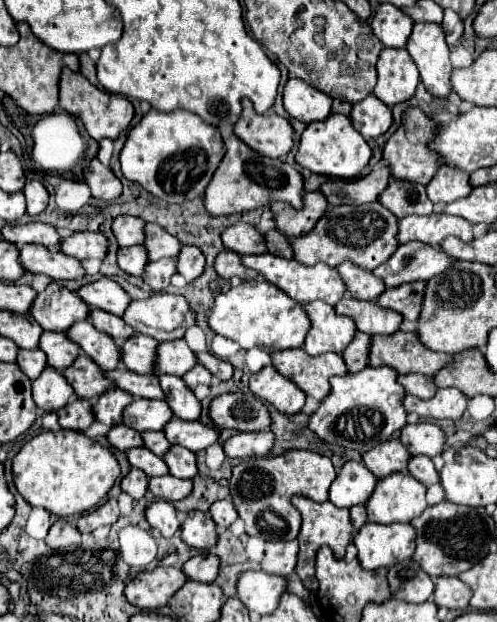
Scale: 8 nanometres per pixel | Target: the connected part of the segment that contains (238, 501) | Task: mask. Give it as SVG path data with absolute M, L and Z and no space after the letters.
M286 451L278 457L244 459L232 469L230 493L240 519L246 523L246 533L264 541L296 539L300 531L298 509L290 503L292 495L304 495L314 501L328 501L328 489L336 471L332 461L314 451Z

